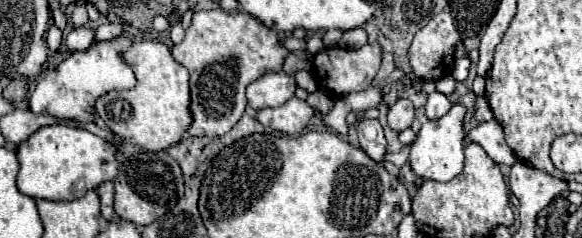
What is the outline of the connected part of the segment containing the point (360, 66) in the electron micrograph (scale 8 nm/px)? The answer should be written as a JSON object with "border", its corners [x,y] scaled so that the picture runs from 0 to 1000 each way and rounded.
{"border":[[[648,172],[631,181],[617,206],[565,197],[565,206],[548,214],[538,239],[538,315],[541,315],[548,374],[562,382],[572,408],[589,408],[589,399],[600,399],[610,382],[627,382],[634,357],[641,357],[644,315],[655,282],[655,239],[658,239],[658,206]]]}

